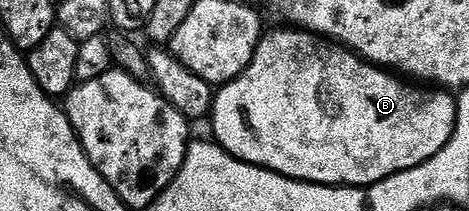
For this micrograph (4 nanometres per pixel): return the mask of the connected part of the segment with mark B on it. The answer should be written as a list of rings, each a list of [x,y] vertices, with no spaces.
[[[283,26],[280,32],[264,35],[260,40],[251,65],[235,80],[222,85],[214,93],[214,107],[209,115],[209,125],[215,131],[214,139],[219,147],[224,148],[231,156],[244,160],[247,164],[255,164],[259,168],[267,168],[287,176],[291,180],[303,180],[307,184],[329,184],[332,186],[366,186],[376,184],[398,172],[416,168],[421,162],[433,158],[437,154],[435,148],[435,90],[423,86],[412,86],[404,82],[398,75],[384,70],[374,64],[368,64],[361,56],[313,32],[296,30],[291,26]]]

